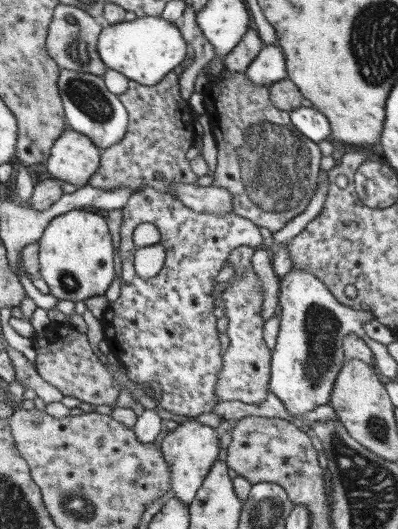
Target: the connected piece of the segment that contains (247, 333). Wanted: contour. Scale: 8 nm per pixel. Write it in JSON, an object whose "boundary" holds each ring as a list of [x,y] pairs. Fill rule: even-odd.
{"boundary":[[[241,245],[228,254],[225,264],[232,265],[239,278],[229,279],[226,291],[222,293],[223,308],[228,318],[227,335],[230,345],[222,357],[222,370],[218,374],[215,394],[220,402],[241,401],[242,403],[262,403],[267,398],[270,381],[270,361],[272,350],[266,346],[262,337],[264,319],[262,319],[262,282],[252,267],[255,248]]]}

